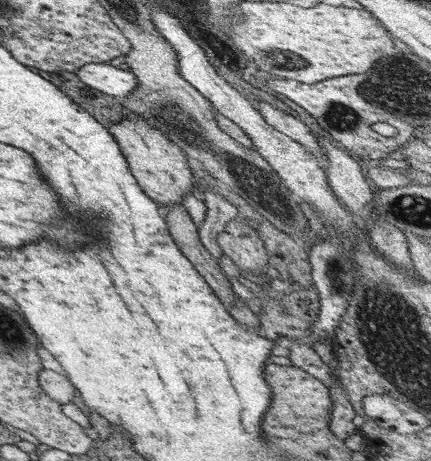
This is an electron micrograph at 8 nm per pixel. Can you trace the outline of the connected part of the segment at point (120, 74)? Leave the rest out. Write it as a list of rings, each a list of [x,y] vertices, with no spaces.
[[[107,63],[84,64],[75,73],[86,86],[119,100],[138,87],[138,80],[132,72]]]

